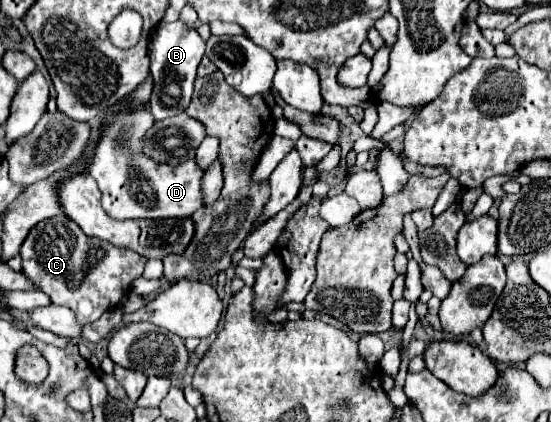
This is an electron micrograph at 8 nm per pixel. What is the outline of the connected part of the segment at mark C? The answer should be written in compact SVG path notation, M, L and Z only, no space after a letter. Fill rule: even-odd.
M63 214L37 222L27 234L19 254L23 274L35 282L35 288L45 292L53 304L71 308L79 324L95 322L103 312L117 308L147 262L147 258L127 248L117 248L99 238L85 236L83 230Z

